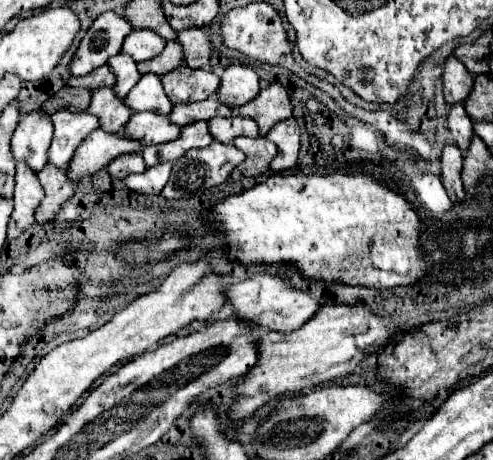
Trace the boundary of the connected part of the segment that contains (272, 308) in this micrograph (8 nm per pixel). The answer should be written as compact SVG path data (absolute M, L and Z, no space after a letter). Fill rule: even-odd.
M254 274L238 284L230 284L228 300L234 304L234 316L256 320L260 326L280 332L292 332L304 326L322 306L308 290L292 286L292 282L280 274Z

